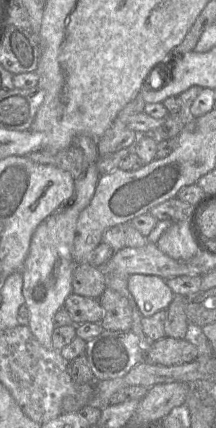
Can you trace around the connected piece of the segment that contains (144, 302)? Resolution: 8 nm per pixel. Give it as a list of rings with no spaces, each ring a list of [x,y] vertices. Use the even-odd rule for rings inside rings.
[[[129,275],[127,286],[143,317],[166,310],[175,297],[166,280],[156,275]]]

